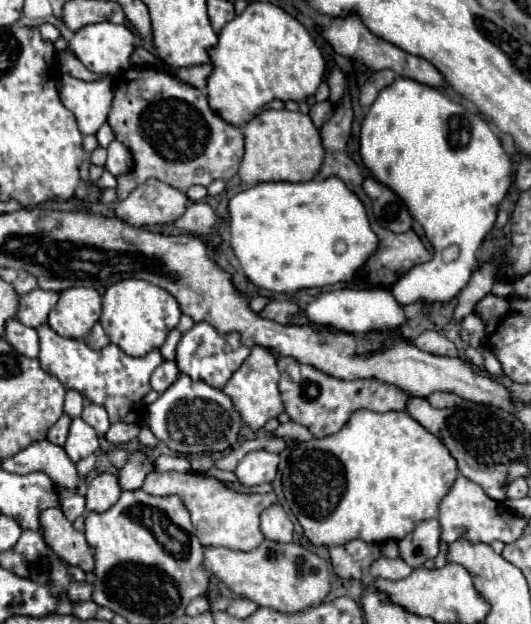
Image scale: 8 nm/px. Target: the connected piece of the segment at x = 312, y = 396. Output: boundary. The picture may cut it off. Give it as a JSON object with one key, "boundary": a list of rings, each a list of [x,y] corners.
{"boundary":[[[282,356],[278,360],[278,370],[280,370],[280,392],[282,392],[286,414],[290,416],[292,422],[306,426],[316,438],[336,434],[348,422],[350,414],[360,408],[374,410],[374,412],[390,412],[390,410],[406,408],[408,394],[376,378],[340,380],[320,372],[310,364],[300,364],[290,356]]]}

